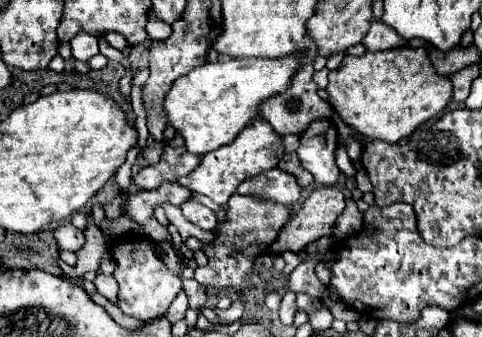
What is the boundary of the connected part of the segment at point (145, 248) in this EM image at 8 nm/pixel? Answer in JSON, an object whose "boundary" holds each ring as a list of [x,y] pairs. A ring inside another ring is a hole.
{"boundary":[[[138,236],[138,238],[122,238],[112,246],[112,256],[116,260],[116,272],[114,278],[118,280],[120,292],[118,292],[118,308],[140,320],[152,320],[158,318],[166,312],[166,308],[170,306],[170,302],[176,298],[176,294],[182,290],[182,282],[170,274],[164,266],[164,262],[160,260],[160,252],[156,248],[154,242]]]}

